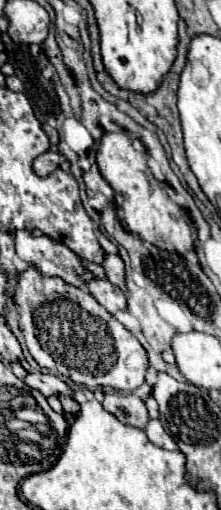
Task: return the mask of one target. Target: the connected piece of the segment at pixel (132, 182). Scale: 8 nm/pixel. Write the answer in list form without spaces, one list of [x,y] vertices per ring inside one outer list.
[[[122,131],[104,133],[96,153],[100,175],[114,189],[114,205],[122,213],[124,227],[130,233],[138,235],[142,241],[156,245],[158,249],[178,251],[178,253],[186,249],[194,249],[192,227],[182,219],[182,209],[168,199],[164,189],[158,185],[158,181],[148,173],[146,159],[148,155],[134,151],[130,139]]]

